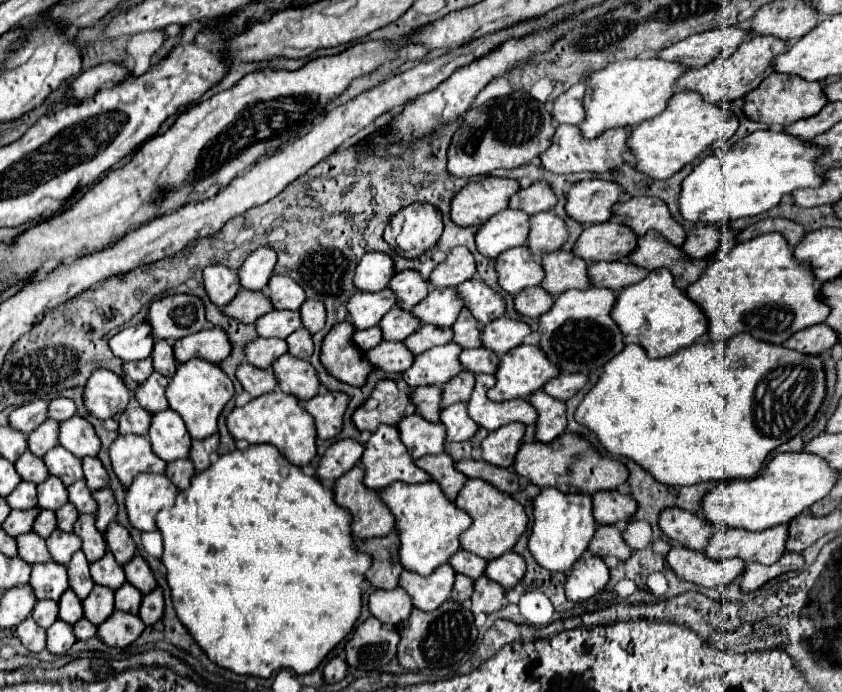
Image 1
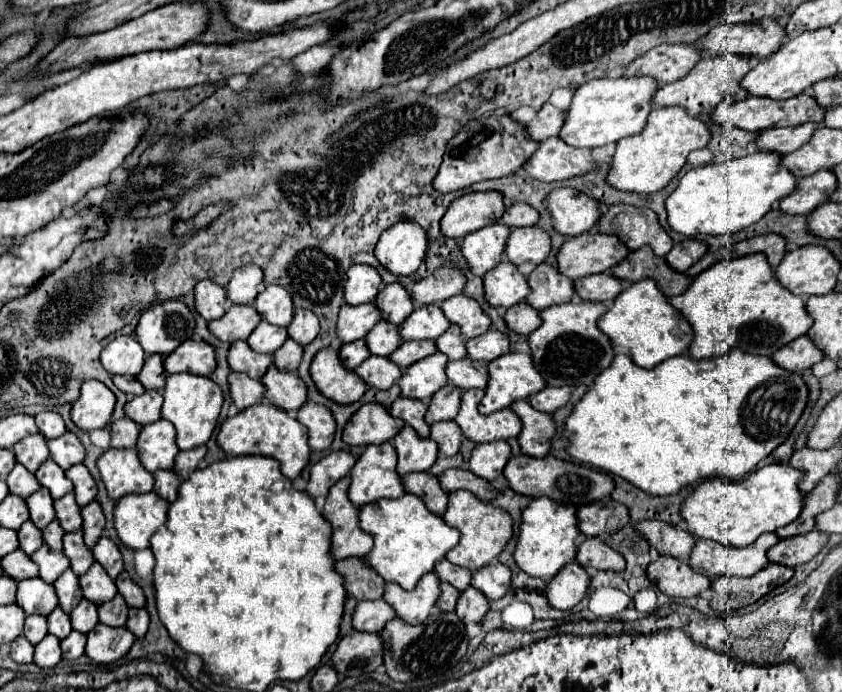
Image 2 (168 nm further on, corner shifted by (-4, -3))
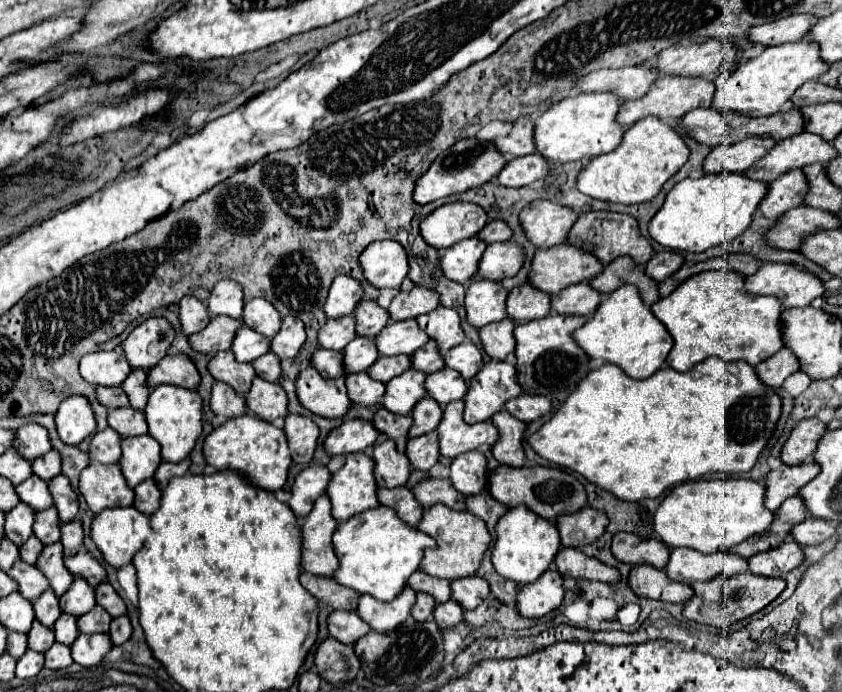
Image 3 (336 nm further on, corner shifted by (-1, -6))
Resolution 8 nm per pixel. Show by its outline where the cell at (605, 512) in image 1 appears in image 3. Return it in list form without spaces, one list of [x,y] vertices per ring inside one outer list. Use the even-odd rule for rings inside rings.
[[[584,506],[574,514],[564,514],[562,518],[556,518],[556,522],[558,522],[562,546],[582,548],[596,542],[606,532],[610,520],[602,510]]]

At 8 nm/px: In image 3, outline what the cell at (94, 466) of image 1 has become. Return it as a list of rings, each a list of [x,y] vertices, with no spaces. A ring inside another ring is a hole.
[[[64,474],[56,476],[56,478],[50,480],[50,490],[54,494],[54,506],[58,508],[58,514],[60,514],[62,522],[74,520],[78,516],[80,502],[78,502],[78,494],[72,488],[70,480]]]

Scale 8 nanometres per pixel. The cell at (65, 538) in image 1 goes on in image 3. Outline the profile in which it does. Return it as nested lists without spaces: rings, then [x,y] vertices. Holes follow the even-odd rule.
[[[18,560],[8,570],[8,574],[14,580],[18,580],[18,586],[20,586],[18,592],[24,594],[24,598],[28,598],[28,600],[38,598],[50,586],[50,580],[46,578],[46,574],[38,566],[28,564],[28,562],[22,562],[22,560]]]

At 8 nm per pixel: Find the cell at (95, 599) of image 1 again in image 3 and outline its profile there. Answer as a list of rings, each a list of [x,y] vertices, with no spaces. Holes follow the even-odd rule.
[[[62,614],[58,618],[58,622],[54,624],[54,634],[56,634],[56,642],[62,644],[70,644],[78,638],[78,618],[72,614]]]

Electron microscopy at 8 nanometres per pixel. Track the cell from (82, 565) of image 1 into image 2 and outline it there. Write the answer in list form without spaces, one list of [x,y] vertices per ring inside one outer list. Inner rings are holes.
[[[67,569],[55,583],[53,587],[57,589],[57,601],[59,601],[59,607],[69,613],[79,601],[81,601],[81,587],[79,587],[79,577]]]

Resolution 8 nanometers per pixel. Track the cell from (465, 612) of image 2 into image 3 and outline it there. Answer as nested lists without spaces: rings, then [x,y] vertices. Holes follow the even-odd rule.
[[[454,600],[444,602],[444,604],[438,604],[436,610],[434,610],[434,620],[438,622],[438,626],[442,626],[442,630],[454,628],[456,624],[460,624],[462,622],[462,616],[464,616],[464,610]]]

